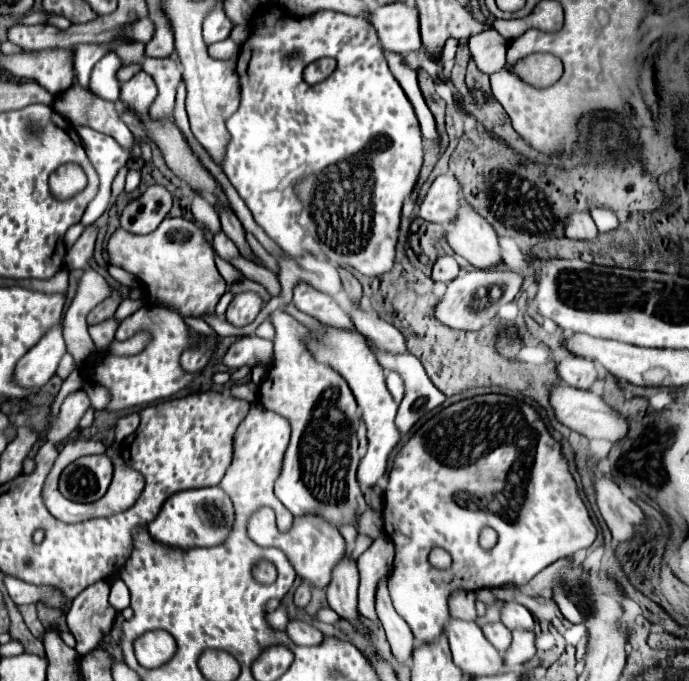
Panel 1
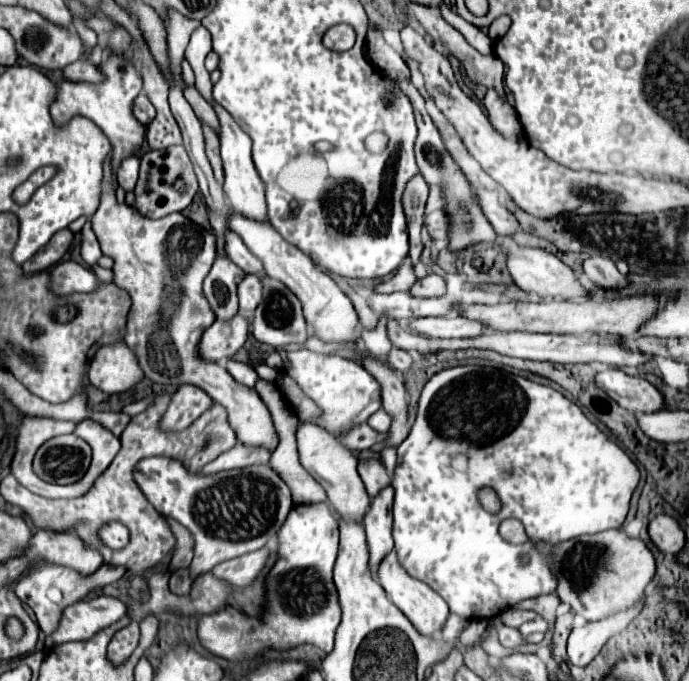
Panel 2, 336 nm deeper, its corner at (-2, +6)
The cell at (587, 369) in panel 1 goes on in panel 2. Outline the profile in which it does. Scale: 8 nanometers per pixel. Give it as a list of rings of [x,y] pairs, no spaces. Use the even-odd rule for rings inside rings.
[[[600,370],[596,374],[596,386],[600,386],[622,408],[642,414],[662,408],[662,394],[644,378],[628,376],[622,370]]]

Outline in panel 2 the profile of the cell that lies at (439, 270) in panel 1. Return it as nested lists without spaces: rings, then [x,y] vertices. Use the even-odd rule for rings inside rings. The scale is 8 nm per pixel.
[[[426,274],[420,278],[412,288],[410,294],[420,296],[420,298],[432,298],[432,296],[442,296],[446,292],[446,282],[440,274]]]

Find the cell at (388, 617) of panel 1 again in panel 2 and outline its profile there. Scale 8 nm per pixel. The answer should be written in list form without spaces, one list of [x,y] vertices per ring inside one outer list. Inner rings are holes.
[[[386,486],[372,502],[364,518],[364,530],[368,540],[368,552],[370,552],[370,572],[376,578],[380,562],[390,554],[392,550],[392,498],[394,492],[390,486]]]

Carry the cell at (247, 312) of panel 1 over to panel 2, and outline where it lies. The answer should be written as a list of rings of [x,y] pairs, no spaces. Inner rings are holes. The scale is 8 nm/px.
[[[236,314],[230,320],[216,320],[206,334],[202,334],[200,356],[204,360],[218,362],[222,358],[232,358],[250,336],[250,320]]]

